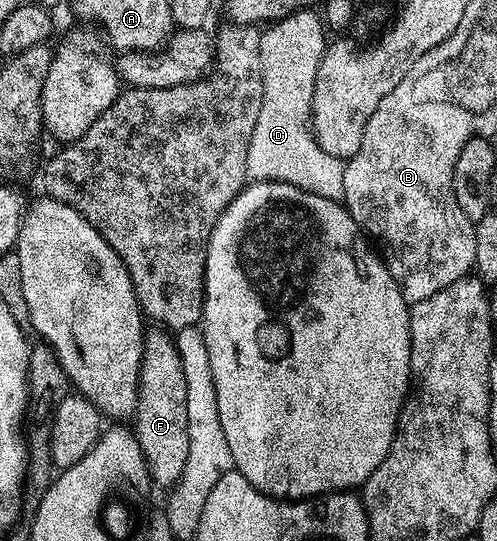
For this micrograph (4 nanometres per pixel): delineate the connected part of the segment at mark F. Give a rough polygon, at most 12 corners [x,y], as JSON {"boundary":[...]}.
{"boundary":[[167,331],[144,337],[134,431],[151,483],[190,454],[186,377]]}

